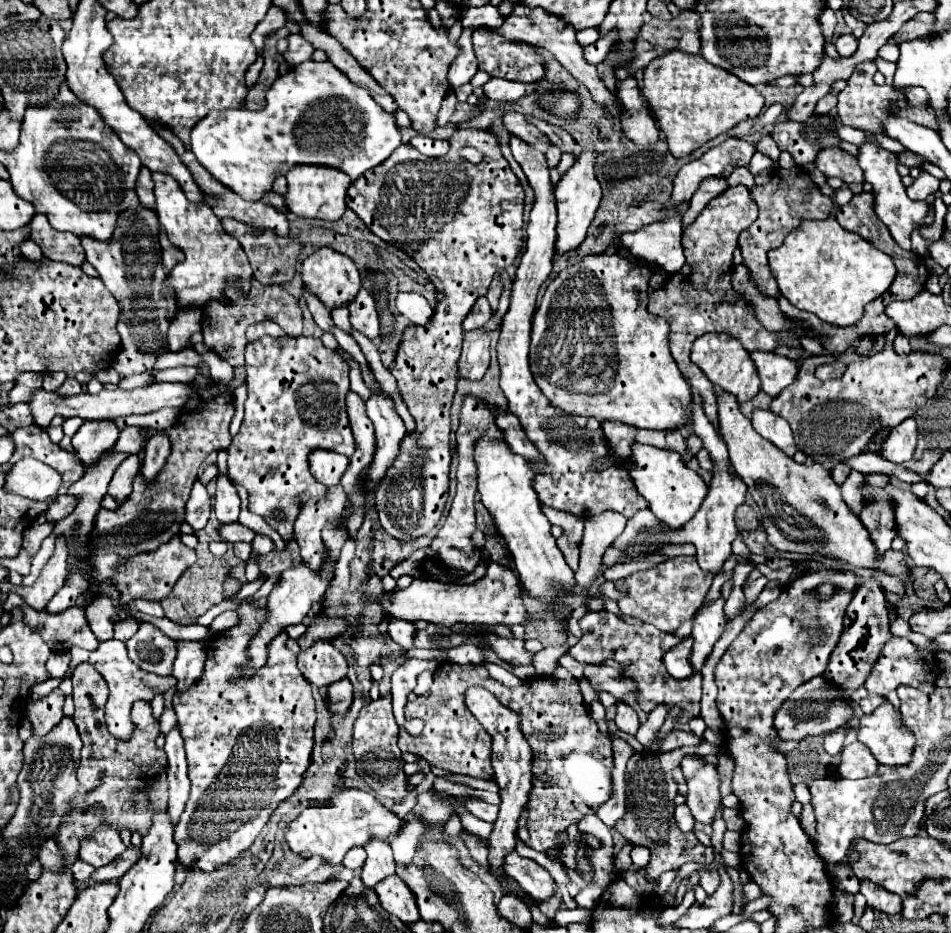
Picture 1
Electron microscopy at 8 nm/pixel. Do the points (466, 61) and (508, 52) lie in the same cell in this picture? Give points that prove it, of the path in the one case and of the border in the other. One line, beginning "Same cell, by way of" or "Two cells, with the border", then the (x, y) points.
Two cells, with the border (477, 28), (475, 29), (475, 31), (473, 31), (473, 47), (475, 49), (475, 55), (477, 55), (477, 61), (479, 61), (479, 70)

